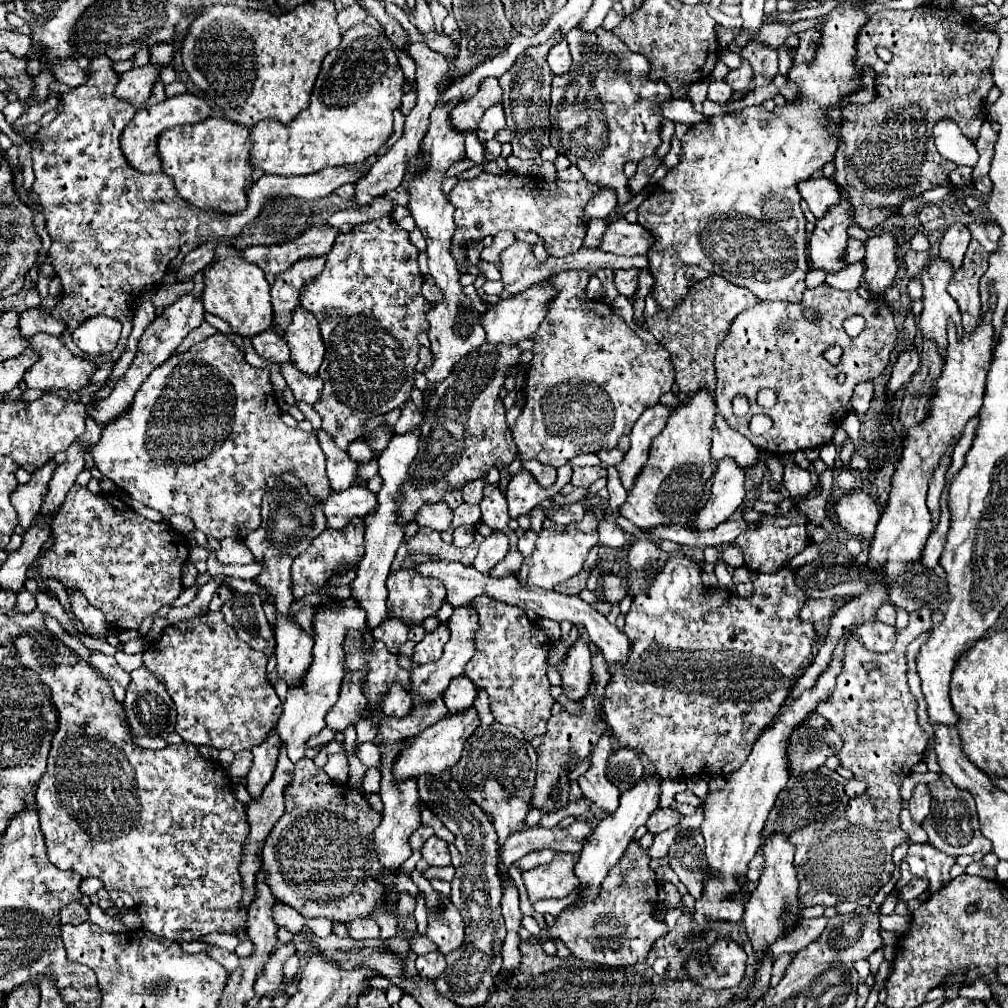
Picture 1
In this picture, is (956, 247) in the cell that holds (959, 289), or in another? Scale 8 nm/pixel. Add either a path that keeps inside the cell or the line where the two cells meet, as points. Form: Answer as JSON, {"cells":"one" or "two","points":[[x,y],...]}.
{"cells":"two","points":[[954,271],[957,271],[962,266],[964,255],[966,254],[970,241],[973,238]]}

